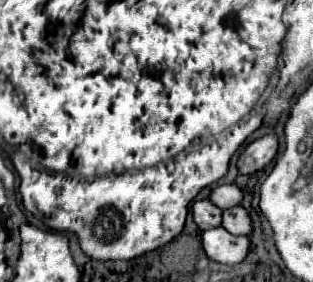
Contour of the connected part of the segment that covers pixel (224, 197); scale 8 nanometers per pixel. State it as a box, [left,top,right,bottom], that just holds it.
[209,184,243,210]

